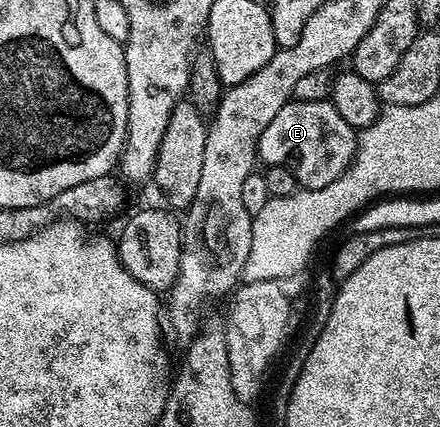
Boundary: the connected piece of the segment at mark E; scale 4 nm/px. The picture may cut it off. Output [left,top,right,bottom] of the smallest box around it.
[258,100,357,189]

